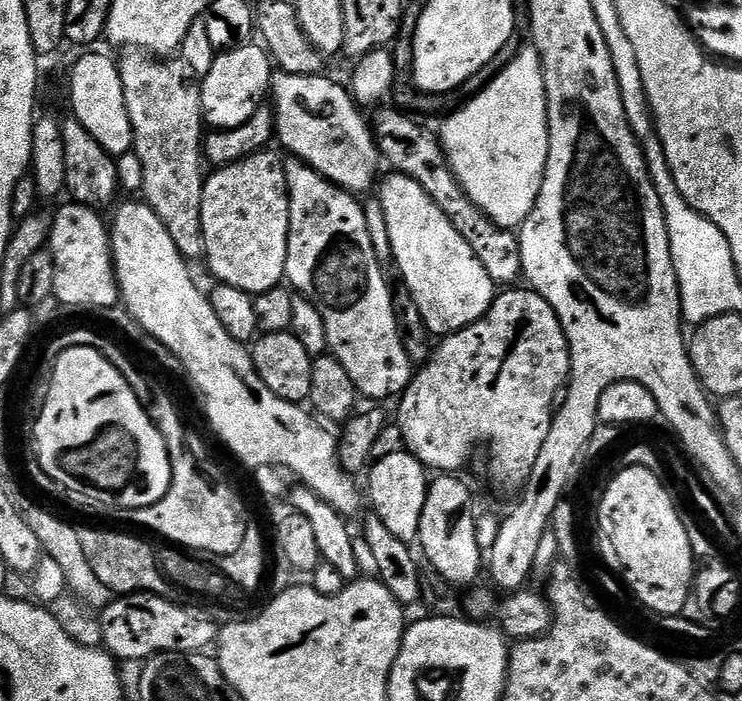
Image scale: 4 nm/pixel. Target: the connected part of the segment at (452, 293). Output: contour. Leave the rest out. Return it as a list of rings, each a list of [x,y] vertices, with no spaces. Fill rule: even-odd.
[[[389,175],[385,180],[383,177],[379,181],[378,197],[389,231],[394,268],[400,271],[399,279],[409,288],[429,333],[436,338],[451,336],[452,333],[470,326],[474,321],[481,320],[488,313],[492,301],[498,295],[498,285],[492,280],[483,259],[480,256],[476,257],[475,250],[468,245],[466,238],[468,236],[455,227],[452,219],[431,200],[430,194],[423,189],[423,186],[414,177]]]

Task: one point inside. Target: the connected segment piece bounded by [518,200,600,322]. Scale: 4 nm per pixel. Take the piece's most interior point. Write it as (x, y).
(546, 260)

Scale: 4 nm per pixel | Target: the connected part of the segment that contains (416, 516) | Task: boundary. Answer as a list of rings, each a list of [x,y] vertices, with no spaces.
[[[407,450],[392,452],[380,461],[371,465],[366,484],[366,500],[372,503],[371,511],[401,542],[411,545],[420,535],[422,522],[422,506],[426,502],[426,494],[430,483],[429,473],[423,464]]]

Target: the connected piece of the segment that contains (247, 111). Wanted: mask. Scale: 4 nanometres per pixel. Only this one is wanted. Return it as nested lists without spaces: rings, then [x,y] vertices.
[[[249,42],[216,54],[210,72],[199,81],[200,111],[204,113],[204,123],[209,129],[240,127],[269,99],[274,64],[269,53],[257,44]]]

